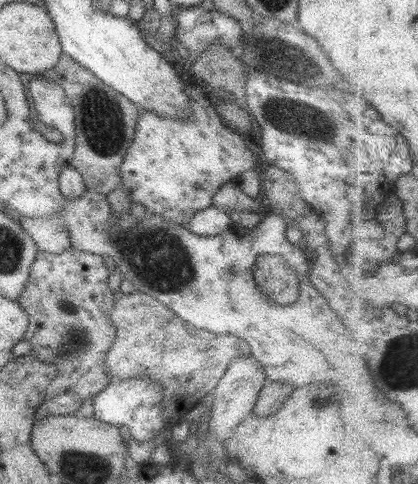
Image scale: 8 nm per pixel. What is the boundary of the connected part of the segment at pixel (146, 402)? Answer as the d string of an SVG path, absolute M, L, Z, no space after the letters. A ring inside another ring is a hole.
M133 377L125 380L114 380L101 390L93 399L92 415L95 420L124 428L135 442L149 442L153 440L161 430L167 430L168 417L163 419L161 413L162 394L160 386L147 378Z

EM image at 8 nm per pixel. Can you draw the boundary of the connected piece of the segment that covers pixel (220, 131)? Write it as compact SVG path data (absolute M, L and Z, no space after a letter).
M185 84L185 92L191 115L183 123L139 109L133 140L119 166L120 184L127 189L131 204L139 203L146 212L184 226L197 211L211 206L211 198L222 184L237 179L245 170L256 169L259 163L247 148L247 137L221 123L199 88Z

